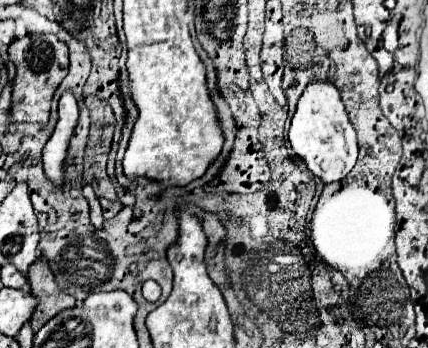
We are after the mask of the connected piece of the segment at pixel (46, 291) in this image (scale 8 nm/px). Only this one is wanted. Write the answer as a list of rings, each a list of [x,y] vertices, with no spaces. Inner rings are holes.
[[[41,255],[35,263],[29,265],[29,283],[31,283],[31,293],[39,299],[37,311],[31,317],[33,331],[39,331],[51,317],[61,313],[63,309],[75,307],[75,297],[59,289],[47,257]]]

